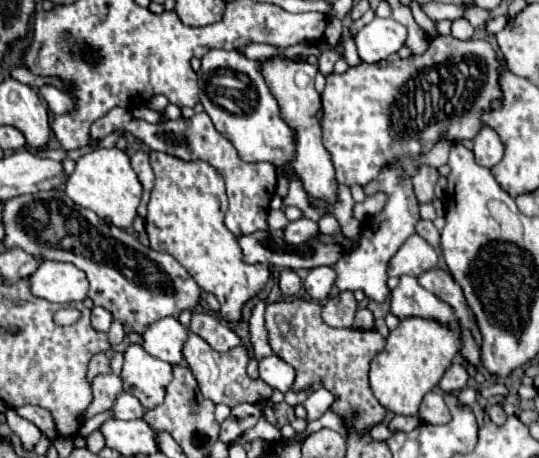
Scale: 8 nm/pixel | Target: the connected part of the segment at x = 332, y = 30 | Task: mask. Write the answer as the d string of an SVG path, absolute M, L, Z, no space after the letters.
M329 19L327 29L325 29L325 35L323 35L325 43L335 45L339 41L339 37L341 37L341 21L339 19Z

